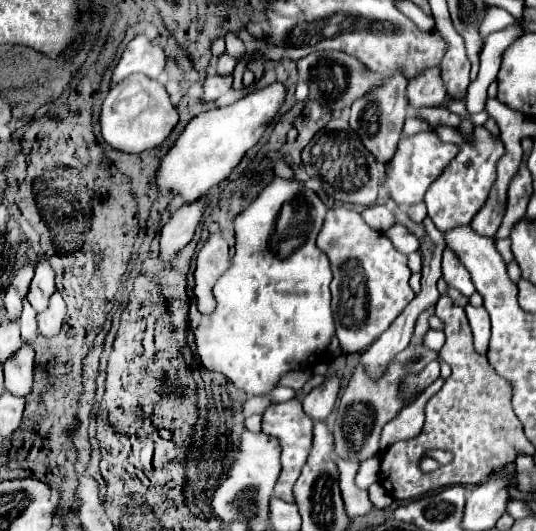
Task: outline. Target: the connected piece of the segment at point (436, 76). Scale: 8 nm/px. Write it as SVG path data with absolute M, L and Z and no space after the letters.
M429 68L421 76L409 80L407 100L409 108L413 110L421 106L439 106L443 102L441 94L445 94L445 84L441 82L441 74L437 68Z

